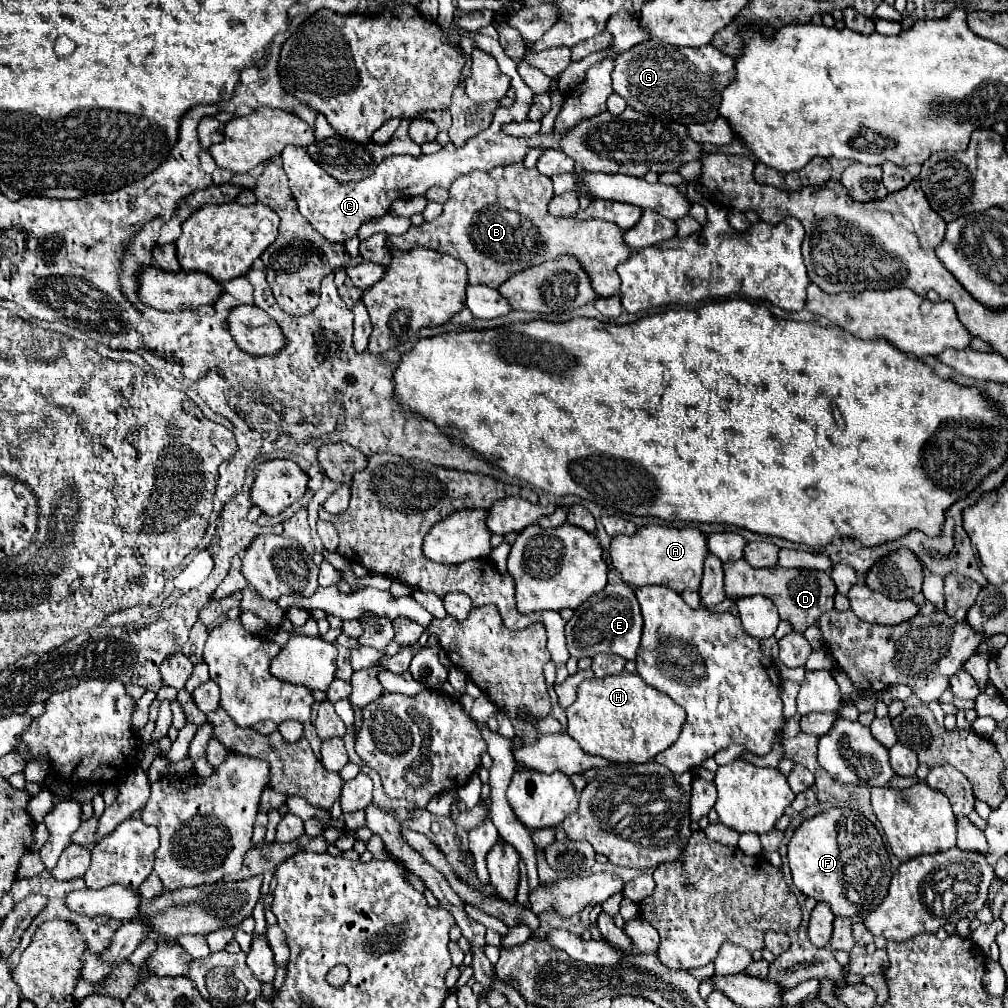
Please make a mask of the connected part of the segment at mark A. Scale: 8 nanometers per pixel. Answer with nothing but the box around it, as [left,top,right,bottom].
[609,525,707,593]

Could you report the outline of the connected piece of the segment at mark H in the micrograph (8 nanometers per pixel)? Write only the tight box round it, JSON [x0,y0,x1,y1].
[567,671,685,763]

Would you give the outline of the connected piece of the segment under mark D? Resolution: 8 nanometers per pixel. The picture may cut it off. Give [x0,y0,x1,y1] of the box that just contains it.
[723,561,835,631]

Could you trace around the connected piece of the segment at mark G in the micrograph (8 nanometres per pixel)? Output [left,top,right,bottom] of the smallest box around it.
[613,39,735,125]

